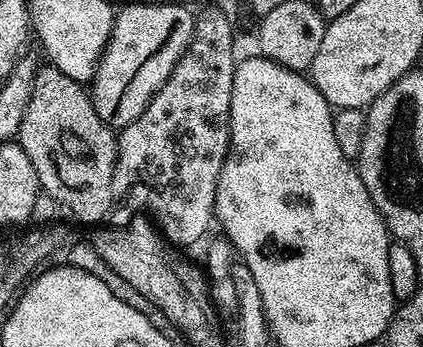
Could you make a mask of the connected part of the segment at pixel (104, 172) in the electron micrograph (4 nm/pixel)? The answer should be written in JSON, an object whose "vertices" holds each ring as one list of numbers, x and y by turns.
{"vertices":[[56,67,45,68,35,79,17,140,30,158,45,194,84,223,100,221,114,202,112,183,117,134,94,113,91,96,83,84]]}

